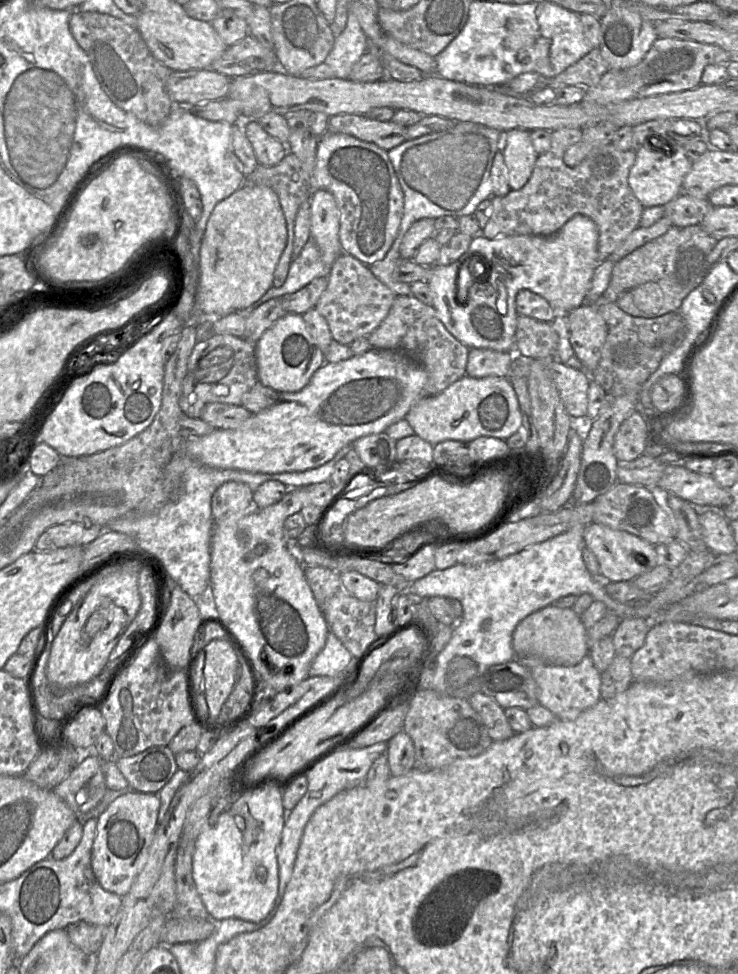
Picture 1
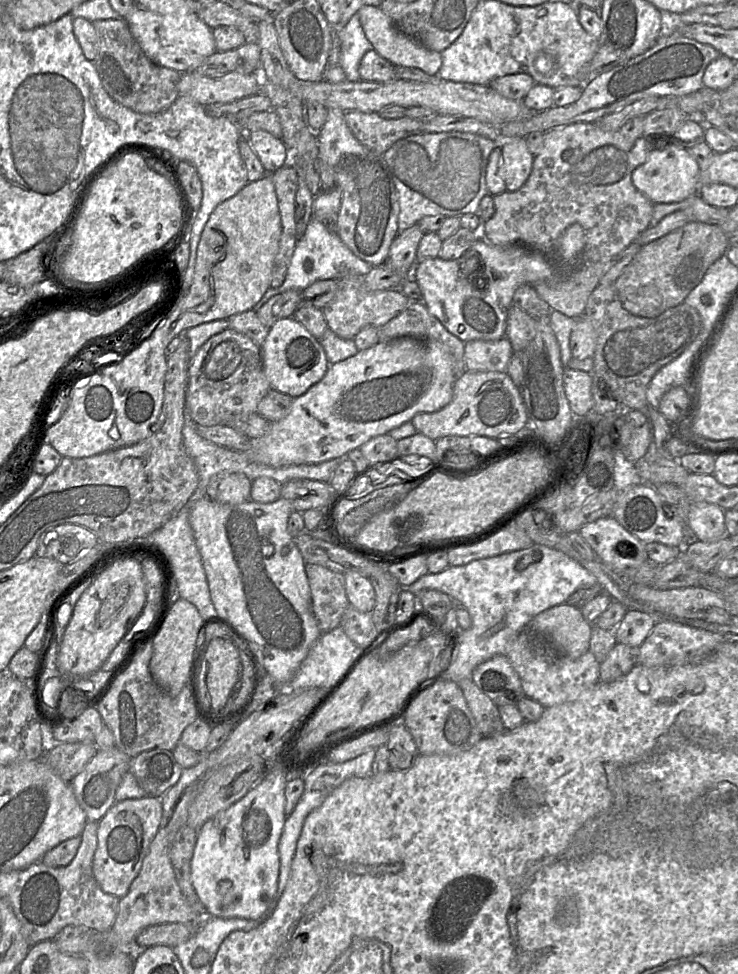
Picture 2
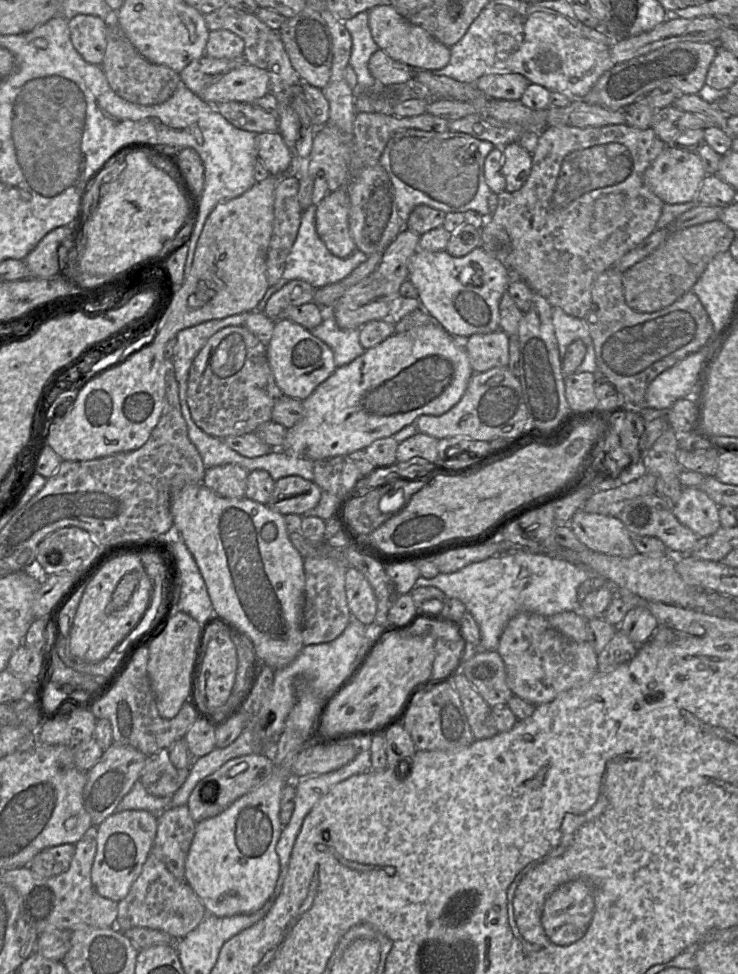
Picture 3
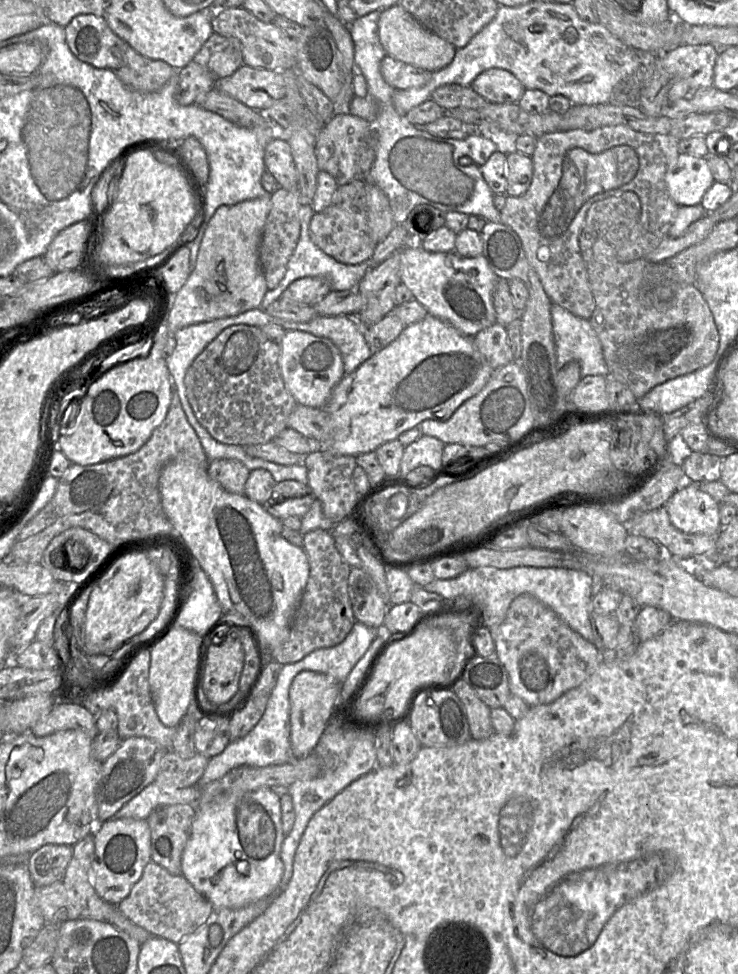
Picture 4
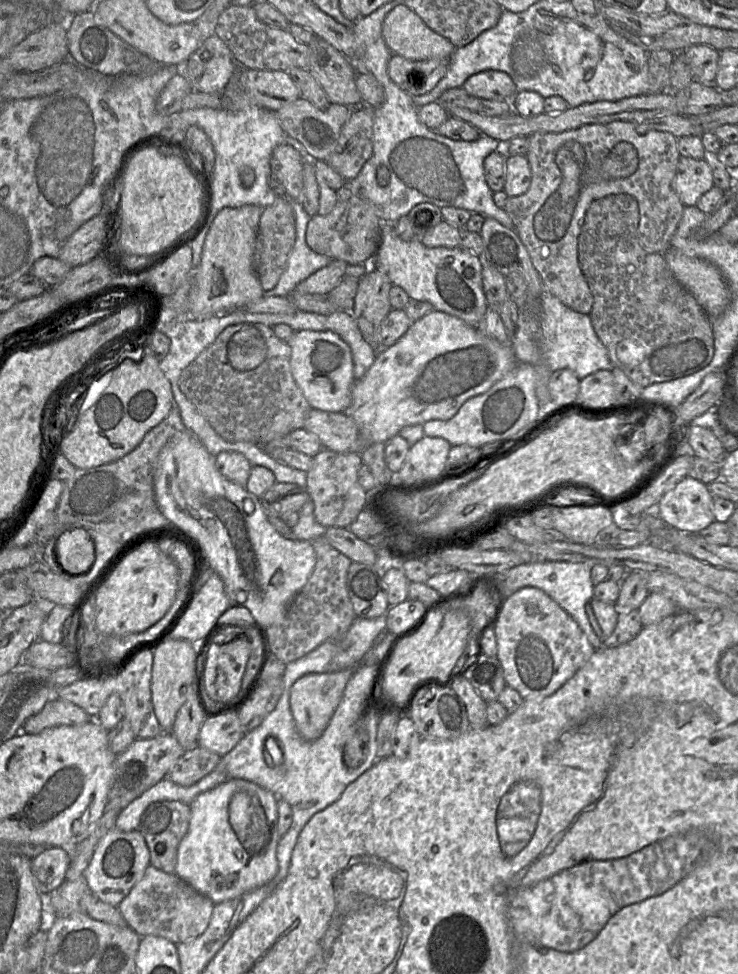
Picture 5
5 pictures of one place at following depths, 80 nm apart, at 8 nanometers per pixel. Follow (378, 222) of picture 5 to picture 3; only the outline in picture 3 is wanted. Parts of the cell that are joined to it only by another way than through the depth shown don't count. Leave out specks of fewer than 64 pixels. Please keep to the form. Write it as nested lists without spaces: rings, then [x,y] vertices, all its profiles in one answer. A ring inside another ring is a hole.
[[[348,190],[330,192],[316,206],[316,231],[328,250],[339,258],[346,258],[357,249],[349,230],[351,200]]]

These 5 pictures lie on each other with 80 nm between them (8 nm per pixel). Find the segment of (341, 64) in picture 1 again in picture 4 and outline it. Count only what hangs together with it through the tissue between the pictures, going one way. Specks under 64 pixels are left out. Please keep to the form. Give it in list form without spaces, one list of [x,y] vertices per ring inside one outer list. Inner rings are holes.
[[[382,11],[370,12],[349,24],[349,31],[354,42],[355,71],[362,73],[365,77],[368,96],[372,99],[374,99],[376,84],[380,84],[376,72],[382,79],[380,66],[387,55],[378,33],[378,21]]]

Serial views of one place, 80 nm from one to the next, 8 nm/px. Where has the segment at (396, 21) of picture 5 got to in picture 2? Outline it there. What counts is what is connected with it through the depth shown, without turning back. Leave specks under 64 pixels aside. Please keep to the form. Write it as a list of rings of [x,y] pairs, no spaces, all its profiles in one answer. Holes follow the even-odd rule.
[[[364,4],[358,14],[367,39],[383,58],[394,66],[419,68],[429,75],[437,75],[442,66],[440,52],[430,50],[402,33],[380,7]]]

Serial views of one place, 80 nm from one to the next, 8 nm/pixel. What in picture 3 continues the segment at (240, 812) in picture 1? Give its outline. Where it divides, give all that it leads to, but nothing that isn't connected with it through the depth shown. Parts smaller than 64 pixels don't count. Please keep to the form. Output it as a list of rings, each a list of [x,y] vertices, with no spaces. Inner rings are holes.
[[[297,675],[294,678],[293,691],[295,704],[285,720],[283,732],[275,743],[273,768],[268,781],[234,801],[220,814],[196,823],[195,834],[185,861],[185,881],[194,889],[209,914],[220,917],[252,914],[272,901],[280,874],[276,846],[282,832],[279,817],[282,791],[286,784],[294,781],[292,765],[301,752],[302,743],[311,731],[322,702],[304,676]]]

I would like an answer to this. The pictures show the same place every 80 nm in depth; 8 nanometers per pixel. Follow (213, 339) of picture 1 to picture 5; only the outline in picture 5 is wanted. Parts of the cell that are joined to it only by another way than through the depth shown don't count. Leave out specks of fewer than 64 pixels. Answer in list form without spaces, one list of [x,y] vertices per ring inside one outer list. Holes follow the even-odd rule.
[[[253,322],[231,325],[181,372],[179,388],[224,440],[265,445],[293,430],[304,428],[312,409],[293,378],[290,357],[291,347],[275,335],[272,327]]]

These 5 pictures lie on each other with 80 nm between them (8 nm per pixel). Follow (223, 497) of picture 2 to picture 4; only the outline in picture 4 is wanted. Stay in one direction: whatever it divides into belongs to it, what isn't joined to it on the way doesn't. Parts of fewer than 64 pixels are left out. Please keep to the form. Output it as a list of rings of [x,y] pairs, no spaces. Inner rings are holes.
[[[216,459],[209,461],[207,473],[225,490],[243,494],[250,470],[234,459]]]

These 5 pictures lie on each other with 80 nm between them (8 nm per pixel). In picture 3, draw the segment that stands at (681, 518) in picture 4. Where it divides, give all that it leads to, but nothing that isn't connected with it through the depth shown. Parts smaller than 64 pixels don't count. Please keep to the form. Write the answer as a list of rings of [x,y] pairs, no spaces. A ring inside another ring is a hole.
[[[684,488],[672,510],[677,520],[699,537],[711,536],[721,527],[719,506],[698,488]]]

